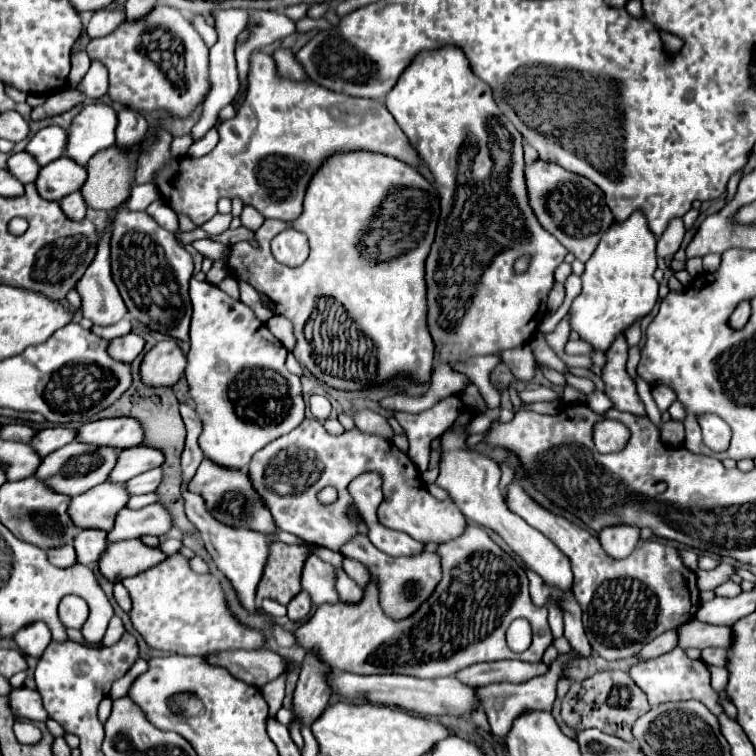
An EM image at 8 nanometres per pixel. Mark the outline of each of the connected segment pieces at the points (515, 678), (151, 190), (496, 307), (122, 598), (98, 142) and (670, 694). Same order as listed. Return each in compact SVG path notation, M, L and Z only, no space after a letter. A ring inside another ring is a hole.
M503 659L503 661L493 661L493 663L471 665L467 669L461 669L459 673L455 673L455 677L463 685L481 687L481 685L501 683L501 681L523 683L523 681L529 681L533 677L547 673L548 670L549 666L545 663L523 663L523 661L505 661Z
M153 184L134 185L127 207L131 211L145 211L155 200L160 198L158 189Z
M457 45L417 53L389 91L385 103L433 173L435 187L441 195L437 237L427 257L425 273L429 301L427 321L433 339L441 343L441 361L451 363L467 355L493 355L525 345L545 315L547 295L555 283L553 271L563 263L569 251L535 221L531 207L527 207L521 133L501 113L491 87L471 71L463 49ZM523 253L531 253L529 271L515 275L511 271L513 261Z
M115 583L115 601L121 605L121 609L125 611L125 613L129 613L131 611L131 599L129 599L129 593L127 593L127 589L121 585L121 583Z
M93 101L83 107L83 111L73 119L69 127L67 157L87 165L87 161L99 151L115 143L117 113L111 105Z
M675 647L671 649L671 653L665 653L663 657L657 657L655 661L647 661L647 665L633 665L631 667L631 679L643 689L643 693L647 695L651 707L657 707L661 703L669 703L669 701L689 701L689 699L697 699L701 701L713 715L723 713L721 705L717 703L719 695L717 691L713 691L711 683L709 683L709 671L705 667L703 661L693 661L685 655L683 649Z

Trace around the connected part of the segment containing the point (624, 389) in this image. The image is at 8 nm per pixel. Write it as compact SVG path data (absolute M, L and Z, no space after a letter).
M617 337L611 349L607 351L607 365L603 367L603 381L607 385L607 395L615 403L615 409L643 417L645 405L637 395L633 379L625 371L625 363L627 363L627 341L625 337Z

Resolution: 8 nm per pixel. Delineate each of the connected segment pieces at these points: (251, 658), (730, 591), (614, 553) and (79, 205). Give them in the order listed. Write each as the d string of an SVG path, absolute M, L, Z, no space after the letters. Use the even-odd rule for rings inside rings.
M271 649L261 651L219 651L211 653L211 657L205 657L207 663L225 667L233 677L239 677L241 681L247 681L247 685L263 687L265 683L277 679L281 673L285 673L287 663Z
M732 580L723 583L714 590L715 595L721 597L735 597L741 592L741 586Z
M613 525L613 527L605 527L599 533L601 545L615 559L627 557L639 543L639 537L641 537L641 529L635 525Z
M75 191L75 193L71 193L71 195L67 195L67 197L61 199L61 209L63 209L63 213L65 213L69 219L73 219L73 221L83 221L83 219L85 219L85 209L87 209L87 205L85 205L83 195L81 195L79 191Z

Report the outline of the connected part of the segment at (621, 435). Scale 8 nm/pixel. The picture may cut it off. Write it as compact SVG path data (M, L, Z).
M603 419L594 426L593 441L600 453L621 451L630 437L629 430L619 421Z

